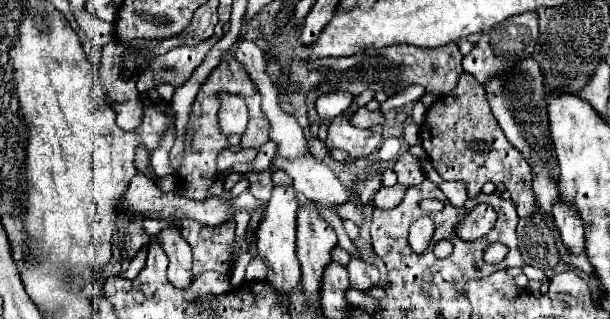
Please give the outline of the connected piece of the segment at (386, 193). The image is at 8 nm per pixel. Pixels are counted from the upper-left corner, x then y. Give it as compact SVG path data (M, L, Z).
M395 184L393 188L381 188L375 198L373 198L373 204L377 210L391 210L395 208L401 200L403 200L403 194L405 194L405 188L401 188L401 184Z

